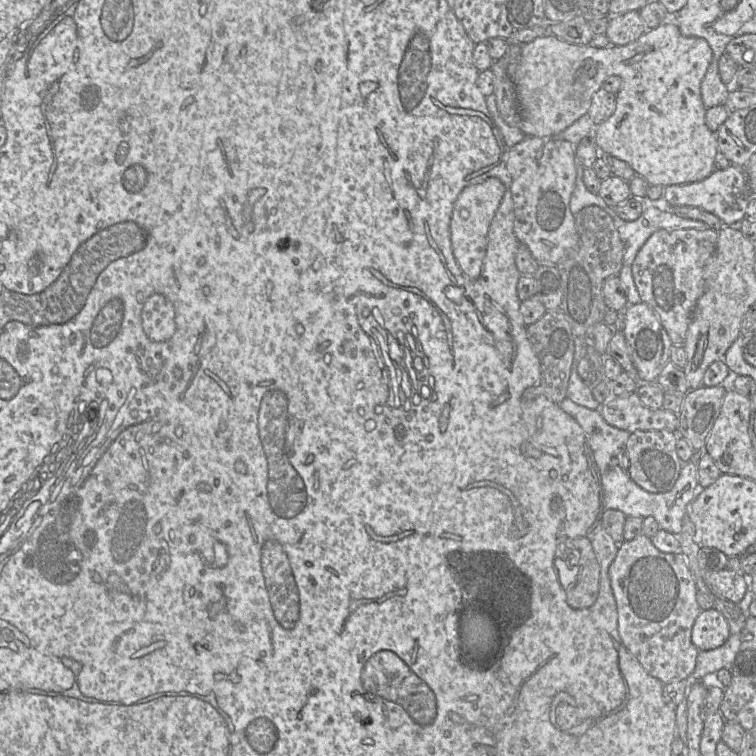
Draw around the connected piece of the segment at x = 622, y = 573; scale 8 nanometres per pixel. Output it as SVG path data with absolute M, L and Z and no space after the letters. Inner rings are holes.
M640 534L619 544L609 576L617 606L618 632L625 647L648 674L663 684L686 680L696 666L699 649L692 643L691 632L702 609L683 554L661 552L649 537Z

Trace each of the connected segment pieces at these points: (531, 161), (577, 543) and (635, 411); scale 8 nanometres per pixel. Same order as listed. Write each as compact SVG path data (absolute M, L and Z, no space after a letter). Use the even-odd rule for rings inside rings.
M526 137L507 148L506 168L511 178L514 233L537 262L556 265L579 243L569 203L576 184L576 145L551 137Z
M573 538L569 546L579 552L579 573L566 589L567 603L575 609L592 606L599 593L600 564L590 542L583 538Z
M636 391L607 399L600 403L598 411L608 424L629 433L637 430L675 432L679 425L678 414L663 407L647 407L641 402Z

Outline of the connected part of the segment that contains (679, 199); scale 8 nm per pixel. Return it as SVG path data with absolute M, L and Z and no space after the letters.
M730 165L723 170L714 170L707 178L693 183L670 185L664 188L663 198L672 206L693 206L716 215L725 226L735 226L746 217L746 209L753 194L744 167Z

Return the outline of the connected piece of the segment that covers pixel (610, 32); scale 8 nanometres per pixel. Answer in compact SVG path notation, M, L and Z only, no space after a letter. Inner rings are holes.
M639 11L610 16L606 37L617 46L627 45L648 30Z

